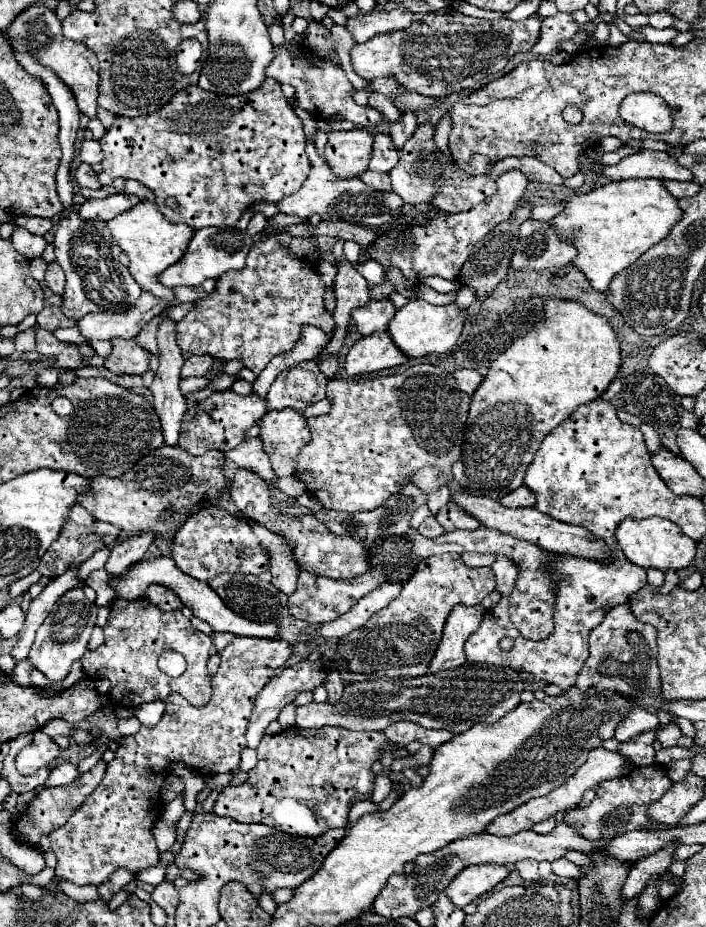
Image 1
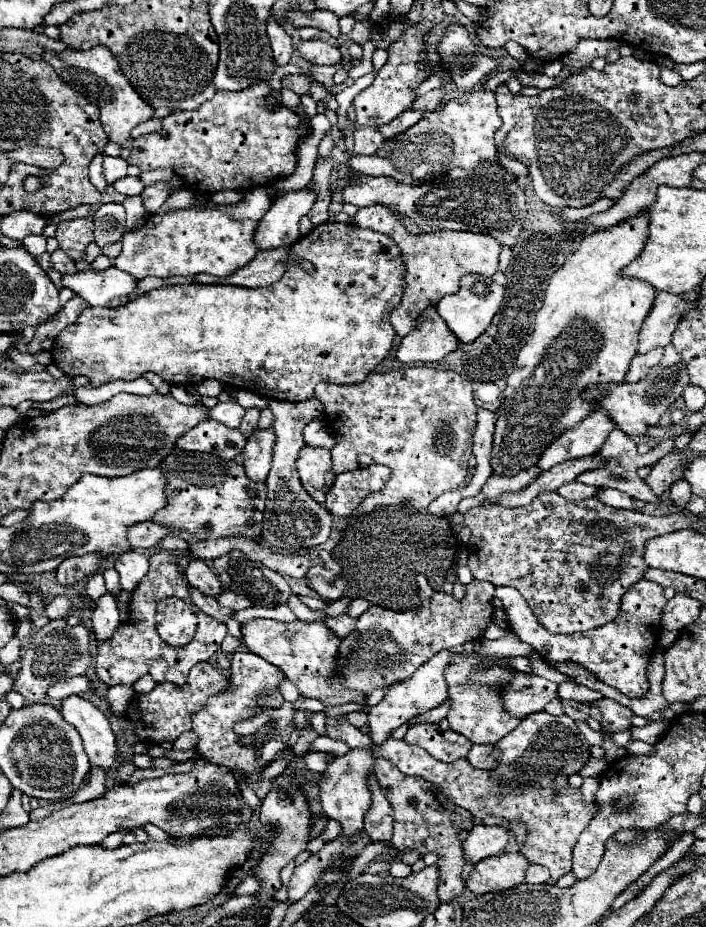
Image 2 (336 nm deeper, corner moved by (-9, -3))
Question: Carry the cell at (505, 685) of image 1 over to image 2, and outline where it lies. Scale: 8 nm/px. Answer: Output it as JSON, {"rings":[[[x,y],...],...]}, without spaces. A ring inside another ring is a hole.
{"rings":[[[516,671],[512,683],[504,689],[502,699],[514,717],[526,717],[530,713],[544,711],[546,703],[558,697],[558,685],[538,675],[526,675]]]}

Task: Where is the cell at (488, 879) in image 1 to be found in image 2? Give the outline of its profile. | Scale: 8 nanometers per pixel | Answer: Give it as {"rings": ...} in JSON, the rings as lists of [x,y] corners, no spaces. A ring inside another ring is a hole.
{"rings":[[[506,851],[500,855],[492,855],[474,865],[466,887],[480,895],[490,891],[504,891],[524,883],[524,875],[528,869],[528,861],[518,851]]]}

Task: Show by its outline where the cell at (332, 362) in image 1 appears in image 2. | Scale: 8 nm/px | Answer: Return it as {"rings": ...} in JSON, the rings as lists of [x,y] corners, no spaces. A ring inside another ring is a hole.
{"rings":[[[322,223],[316,229],[312,229],[306,237],[302,237],[294,247],[292,253],[296,253],[296,257],[302,257],[306,261],[310,261],[316,267],[316,277],[312,273],[306,273],[298,263],[288,265],[284,277],[280,281],[276,281],[270,287],[258,287],[258,289],[248,289],[248,287],[230,287],[230,285],[168,285],[162,289],[152,289],[136,299],[130,299],[126,305],[120,305],[116,309],[112,307],[86,307],[78,321],[68,325],[64,331],[58,333],[58,337],[54,339],[52,345],[52,361],[56,367],[60,367],[64,371],[66,377],[88,377],[92,387],[100,387],[104,383],[116,381],[116,379],[124,379],[124,381],[132,381],[142,377],[146,371],[152,371],[156,375],[160,375],[166,383],[170,385],[198,385],[206,379],[216,379],[224,385],[236,387],[236,389],[248,389],[256,395],[262,395],[266,399],[278,399],[278,401],[304,401],[308,397],[314,395],[314,387],[320,381],[326,383],[334,383],[334,385],[354,385],[354,383],[362,383],[366,379],[366,375],[370,371],[374,371],[374,367],[390,353],[396,331],[390,325],[390,313],[396,309],[396,305],[400,305],[402,301],[402,293],[404,293],[404,263],[402,263],[402,253],[400,247],[386,237],[384,233],[376,233],[372,229],[360,229],[352,223]]]}

